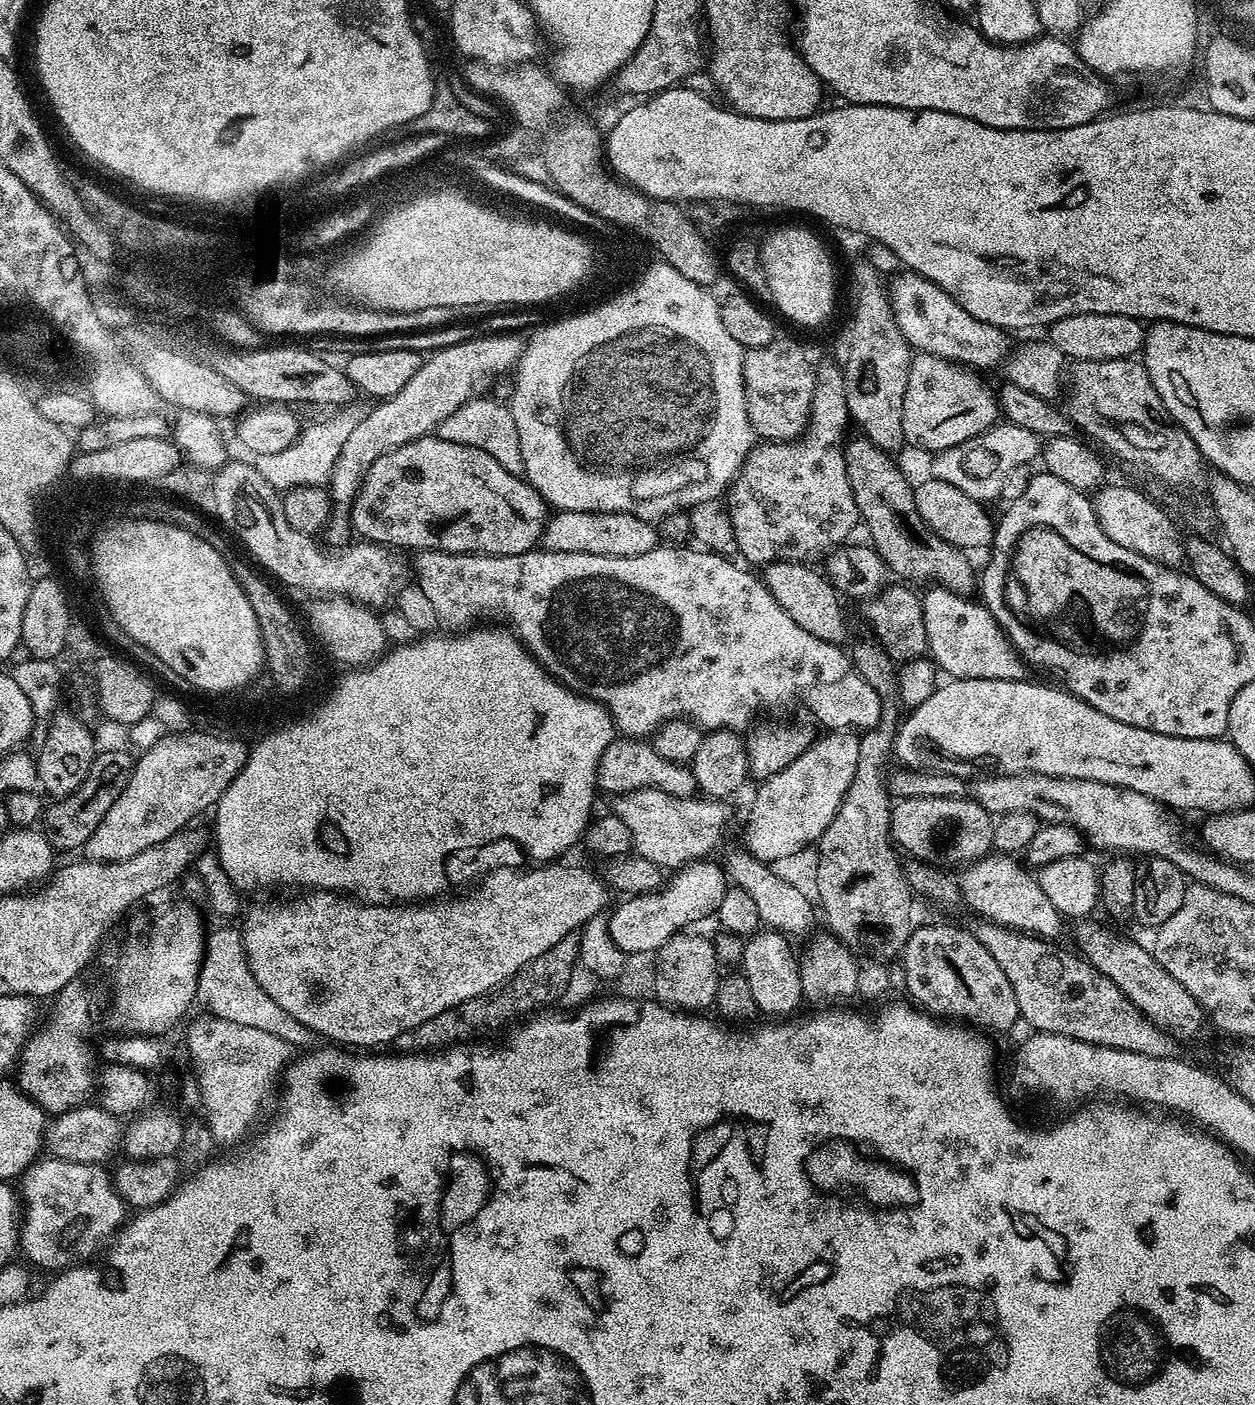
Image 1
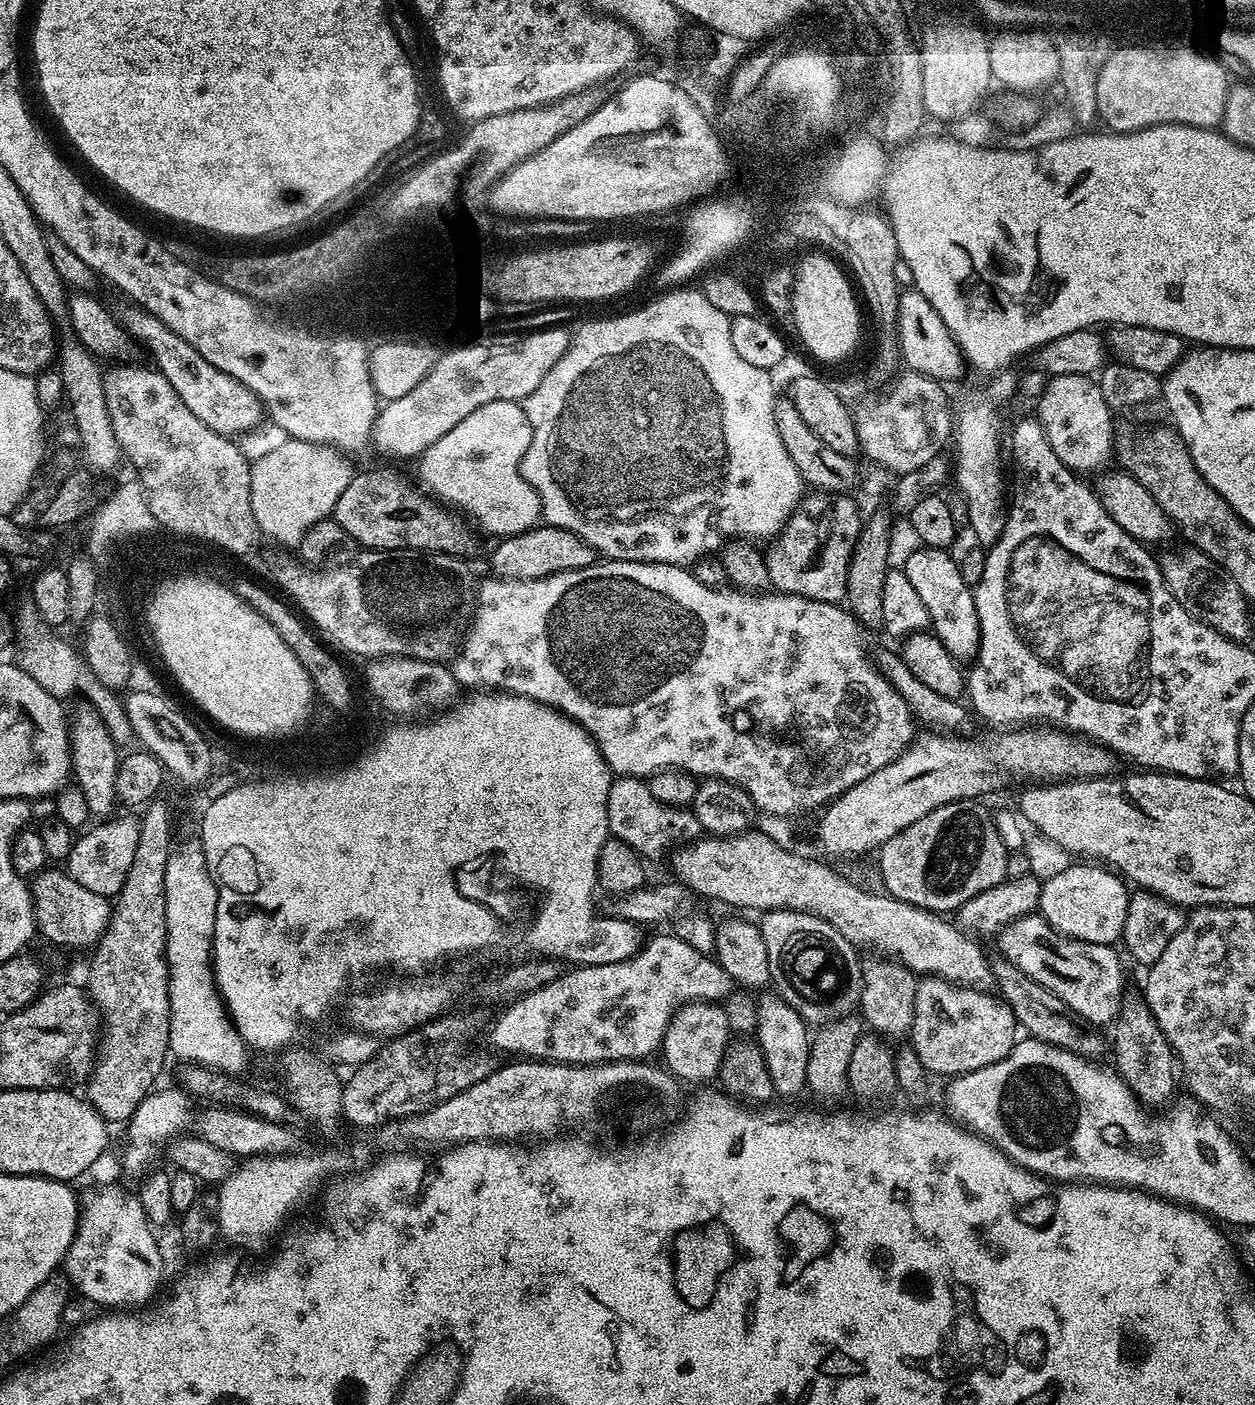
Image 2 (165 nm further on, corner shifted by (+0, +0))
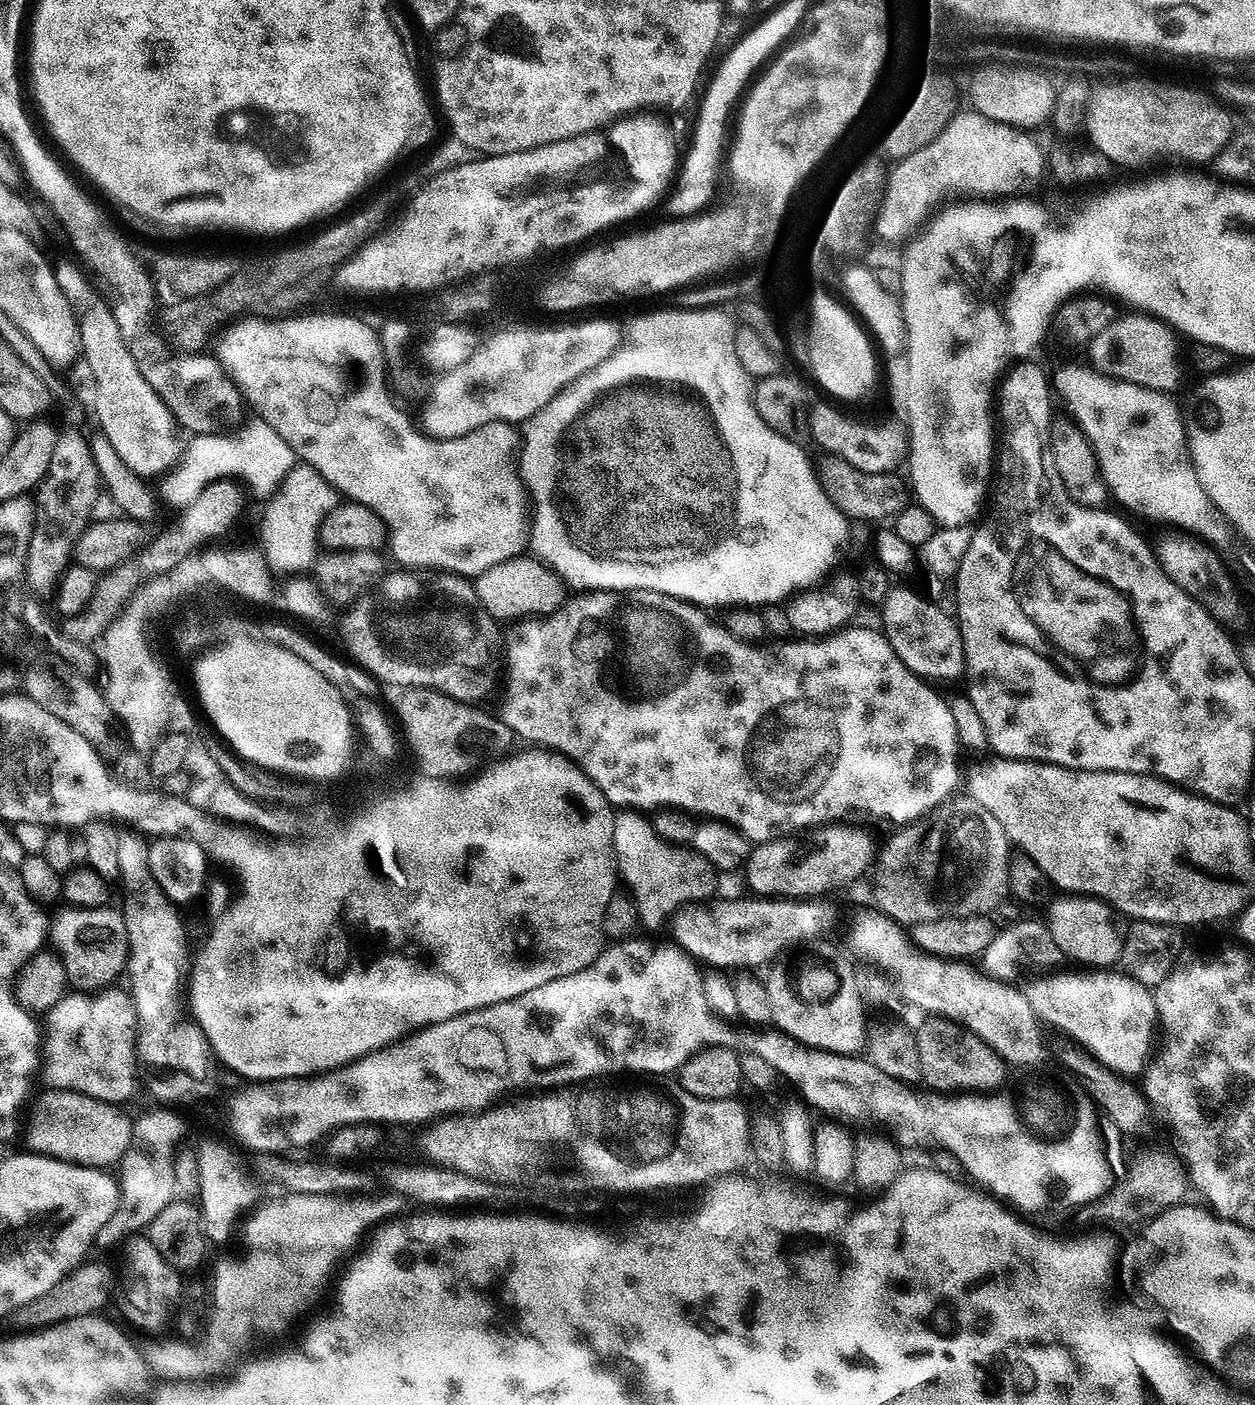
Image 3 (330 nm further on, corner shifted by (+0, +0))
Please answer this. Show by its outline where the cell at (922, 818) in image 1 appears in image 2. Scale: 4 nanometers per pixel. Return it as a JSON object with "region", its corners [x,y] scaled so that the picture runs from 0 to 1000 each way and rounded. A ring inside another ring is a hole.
{"region":[[[778,569],[751,572],[707,598],[700,605],[704,634],[739,649],[759,651],[776,636],[800,627],[805,606],[795,595],[791,579],[781,572]]]}

